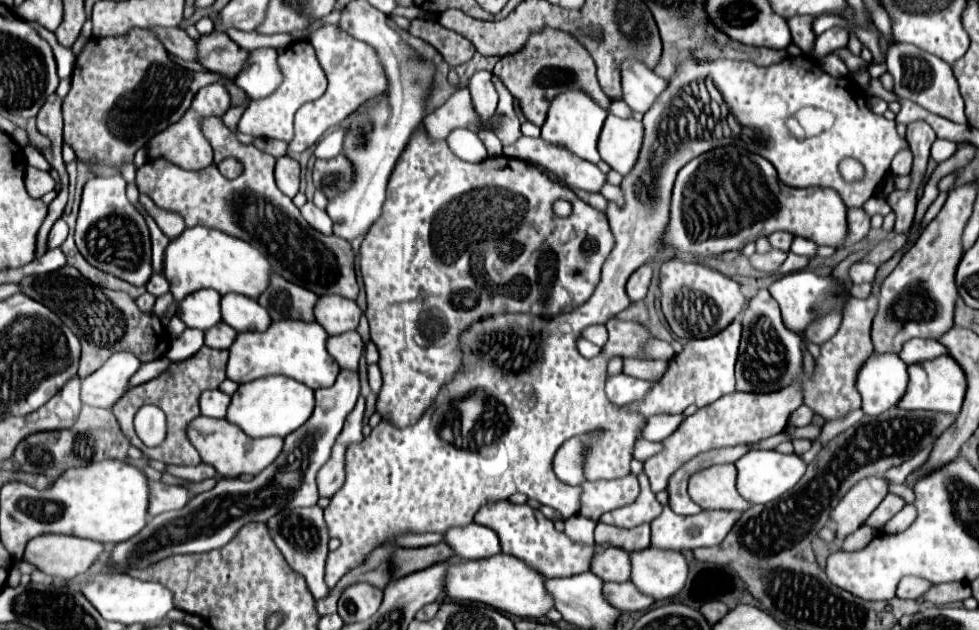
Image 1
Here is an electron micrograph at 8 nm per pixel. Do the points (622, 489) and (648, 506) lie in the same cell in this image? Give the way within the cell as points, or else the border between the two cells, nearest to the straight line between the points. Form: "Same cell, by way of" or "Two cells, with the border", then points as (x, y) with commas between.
Two cells, with the border (600, 521), (603, 514), (617, 508), (622, 508), (627, 504), (632, 504), (637, 499), (640, 492), (637, 476)

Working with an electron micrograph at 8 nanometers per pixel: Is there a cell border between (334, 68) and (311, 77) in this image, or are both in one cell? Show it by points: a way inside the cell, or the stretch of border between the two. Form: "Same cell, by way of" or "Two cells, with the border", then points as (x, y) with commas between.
Two cells, with the border (305, 104), (310, 101), (319, 100), (327, 91), (329, 84), (313, 47)

